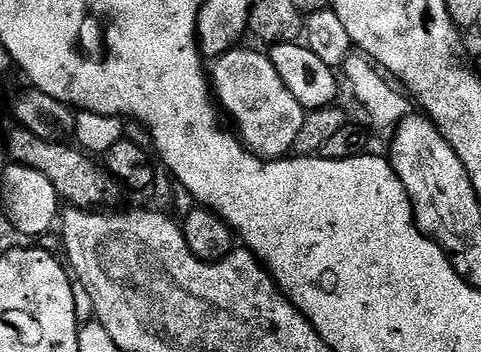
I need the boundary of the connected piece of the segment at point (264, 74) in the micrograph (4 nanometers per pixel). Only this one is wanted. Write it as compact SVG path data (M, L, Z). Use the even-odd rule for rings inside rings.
M234 47L212 62L211 88L220 108L227 117L229 112L237 124L236 132L245 148L266 159L286 156L293 148L295 135L299 135L299 127L303 127L307 110L287 91L287 83L279 79L279 71L275 71L268 55L241 48Z

